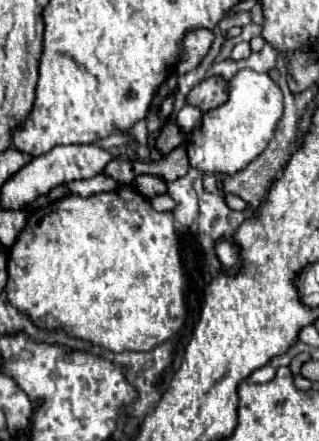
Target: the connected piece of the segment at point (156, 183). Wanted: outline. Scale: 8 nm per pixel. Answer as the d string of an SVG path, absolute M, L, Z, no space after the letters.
M141 174L135 178L135 186L137 190L145 196L145 198L151 198L151 196L157 196L157 194L163 194L167 188L165 188L165 180L161 180L159 176L151 176L151 174Z

